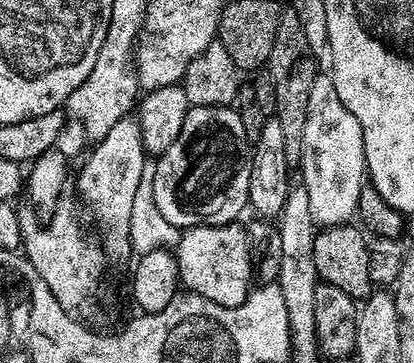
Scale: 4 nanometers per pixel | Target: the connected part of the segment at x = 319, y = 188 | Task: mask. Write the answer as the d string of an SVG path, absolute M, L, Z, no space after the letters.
M315 74L308 93L300 164L300 183L307 189L314 222L322 229L349 224L355 218L360 193L368 183L364 133L360 129L360 121L356 121L356 117L348 113L344 101L340 101L333 74L325 74Z

